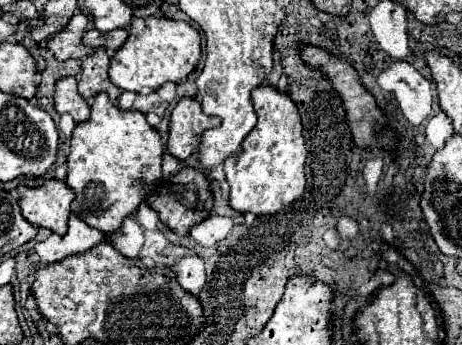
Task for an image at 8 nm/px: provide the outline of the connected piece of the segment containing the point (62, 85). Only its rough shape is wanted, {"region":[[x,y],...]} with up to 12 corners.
{"region":[[60,77],[54,87],[58,113],[76,123],[90,117],[74,77]]}

